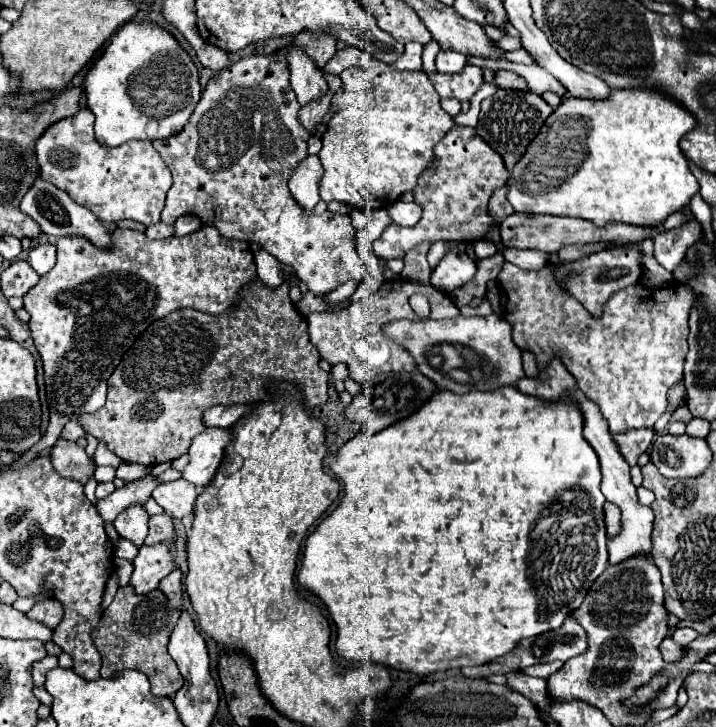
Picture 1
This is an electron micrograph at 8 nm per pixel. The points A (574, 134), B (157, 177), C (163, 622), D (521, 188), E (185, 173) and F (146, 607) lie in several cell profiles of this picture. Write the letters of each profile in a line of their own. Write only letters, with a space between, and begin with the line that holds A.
A D
B
C F
E

